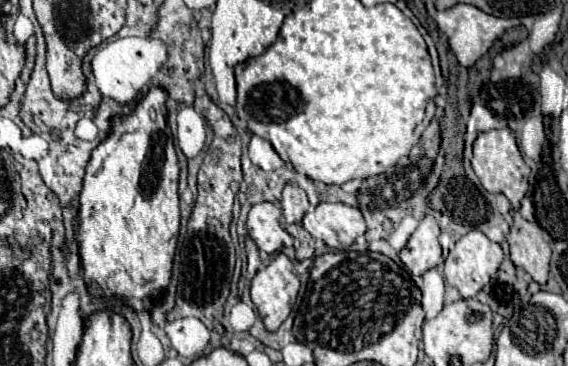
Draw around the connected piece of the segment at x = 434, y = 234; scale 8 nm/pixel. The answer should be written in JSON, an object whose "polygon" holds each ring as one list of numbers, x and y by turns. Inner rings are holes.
{"polygon":[[426,216,400,252,400,260,411,275,421,276,426,270,442,262,442,248,438,236,438,222,434,220,434,216]]}

